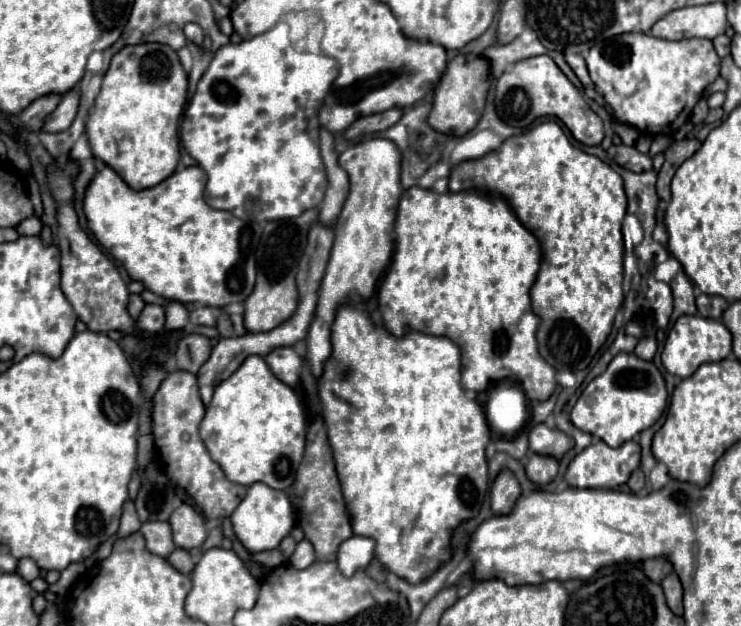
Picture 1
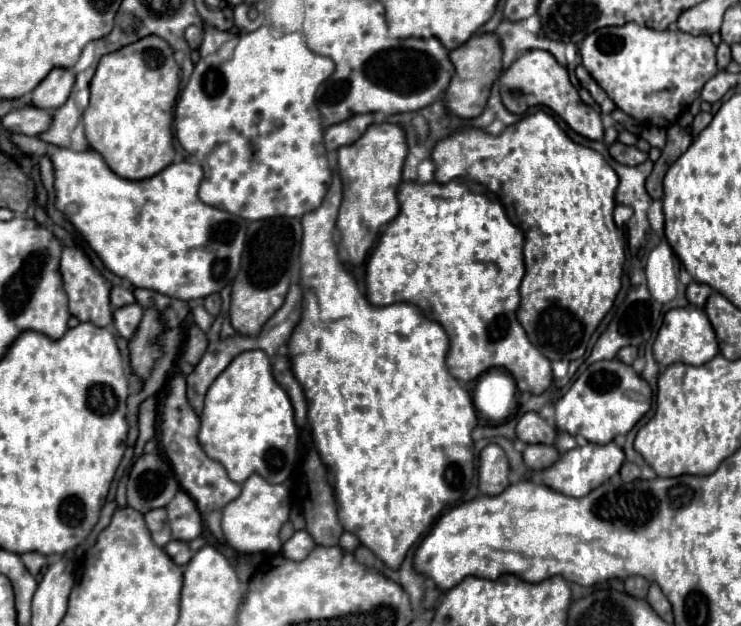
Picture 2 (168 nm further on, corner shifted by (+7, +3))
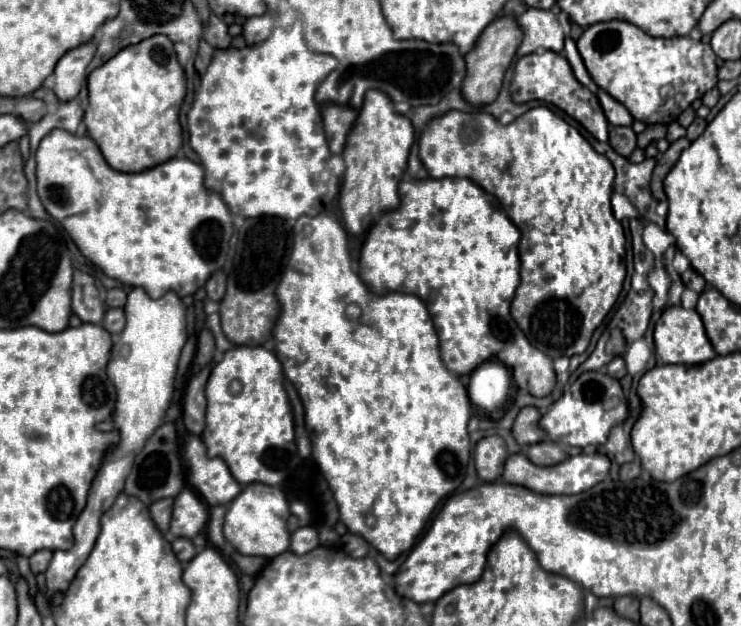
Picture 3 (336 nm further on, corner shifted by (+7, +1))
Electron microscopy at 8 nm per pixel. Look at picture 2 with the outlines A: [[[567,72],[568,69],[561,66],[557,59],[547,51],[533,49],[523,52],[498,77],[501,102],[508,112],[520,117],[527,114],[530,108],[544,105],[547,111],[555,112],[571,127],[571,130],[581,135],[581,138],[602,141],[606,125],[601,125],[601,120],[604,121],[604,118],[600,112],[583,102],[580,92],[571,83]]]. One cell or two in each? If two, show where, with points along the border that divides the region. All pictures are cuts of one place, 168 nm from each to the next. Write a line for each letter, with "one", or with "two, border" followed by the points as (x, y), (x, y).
A: one

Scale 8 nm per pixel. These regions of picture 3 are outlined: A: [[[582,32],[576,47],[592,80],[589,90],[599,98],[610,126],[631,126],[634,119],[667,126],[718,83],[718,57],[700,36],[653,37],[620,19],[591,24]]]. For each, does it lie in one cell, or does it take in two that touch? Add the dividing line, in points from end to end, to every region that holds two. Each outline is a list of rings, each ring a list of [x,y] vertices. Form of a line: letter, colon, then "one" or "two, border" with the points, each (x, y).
A: two, border (592, 82), (618, 100), (634, 118)

